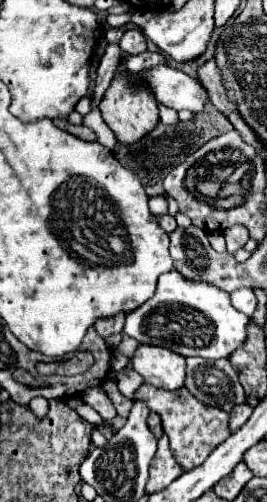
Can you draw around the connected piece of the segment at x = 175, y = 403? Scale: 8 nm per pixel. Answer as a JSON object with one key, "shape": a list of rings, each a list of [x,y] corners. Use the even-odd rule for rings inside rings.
{"shape":[[[142,384],[136,390],[134,400],[142,400],[150,410],[160,414],[164,432],[170,438],[170,448],[172,448],[176,460],[184,466],[184,470],[190,470],[190,468],[196,468],[198,464],[202,464],[208,458],[208,454],[232,434],[228,428],[230,414],[226,410],[220,410],[218,406],[202,404],[184,386],[180,390],[168,392],[168,390],[154,388],[150,384]]]}

